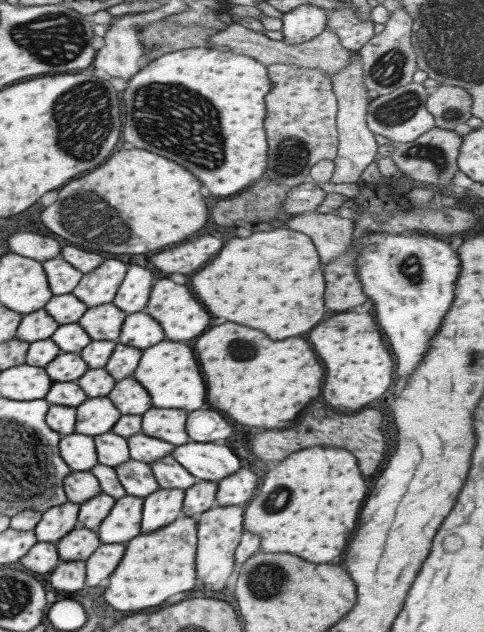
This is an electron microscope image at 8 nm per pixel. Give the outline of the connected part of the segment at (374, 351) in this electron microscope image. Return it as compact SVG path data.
M338 313L316 325L308 333L308 339L314 351L320 355L322 363L326 363L326 379L322 389L322 397L326 403L344 411L356 411L380 399L388 391L394 375L394 359L386 349L384 337L378 331L372 315Z

